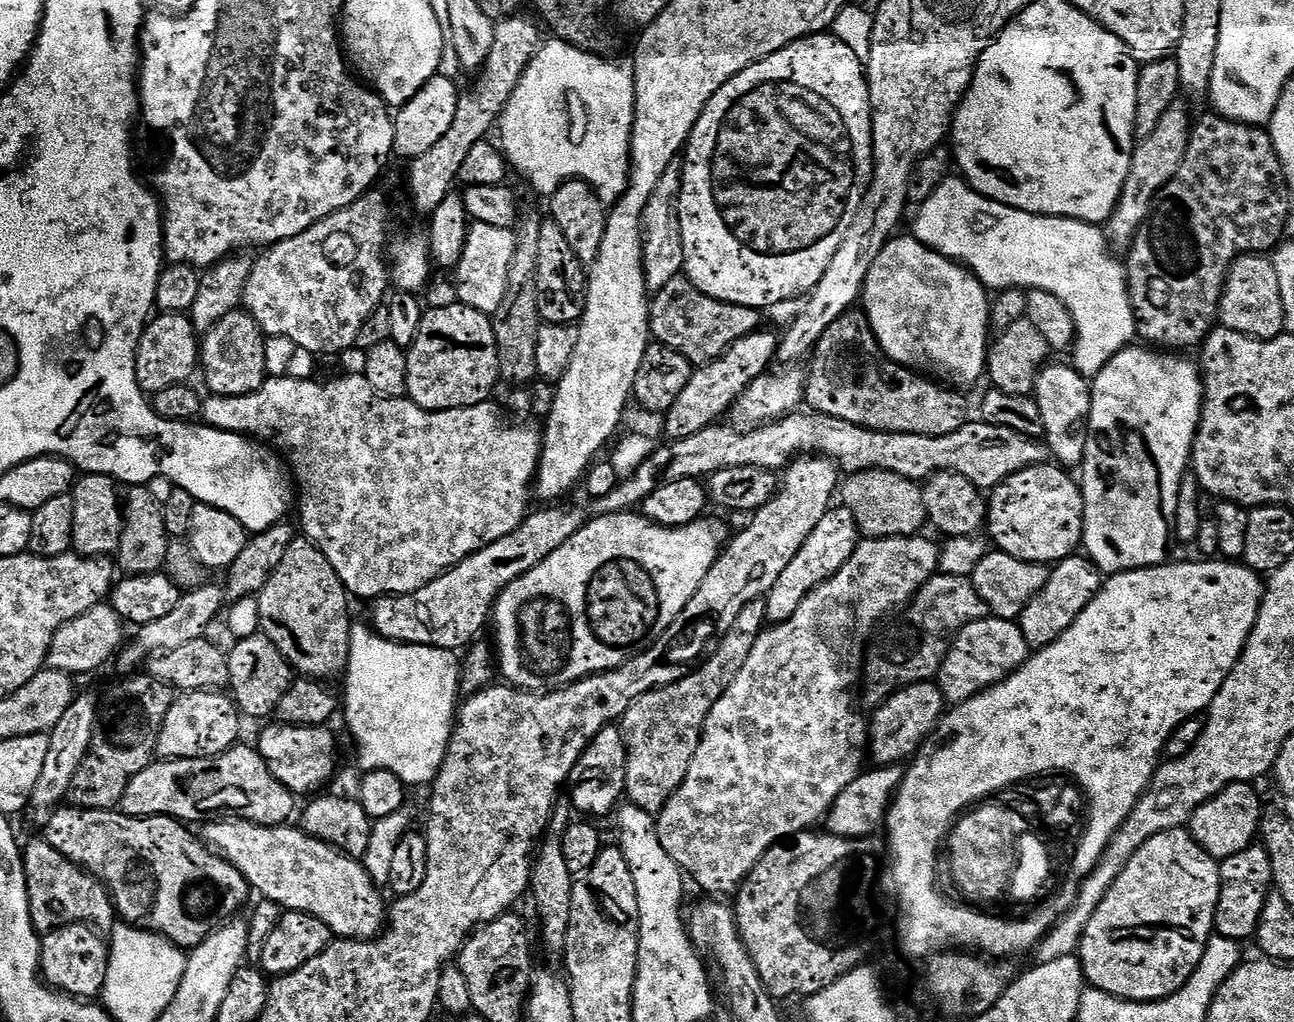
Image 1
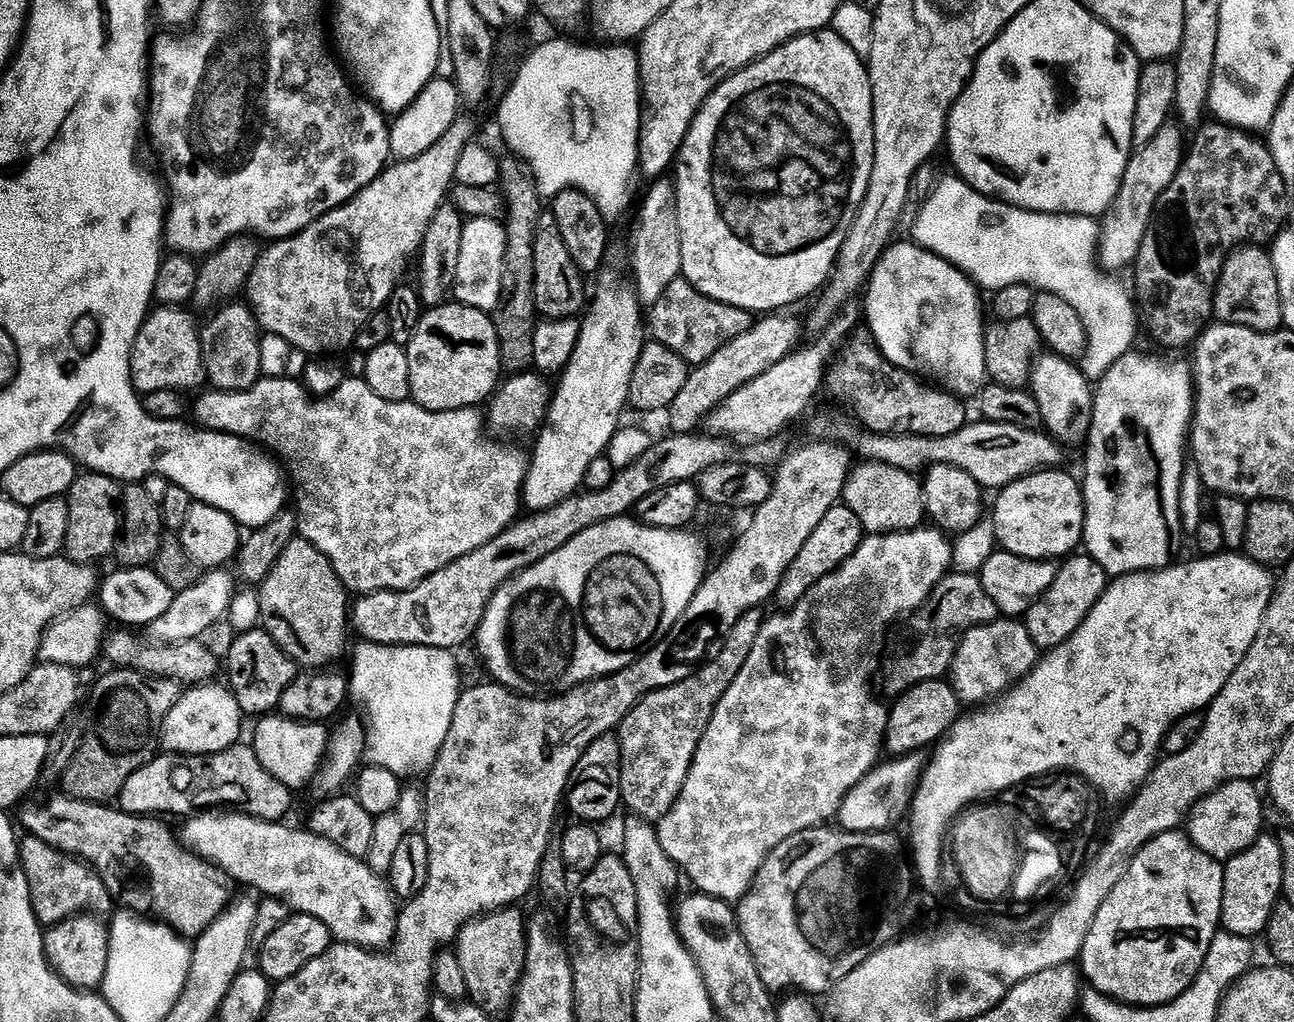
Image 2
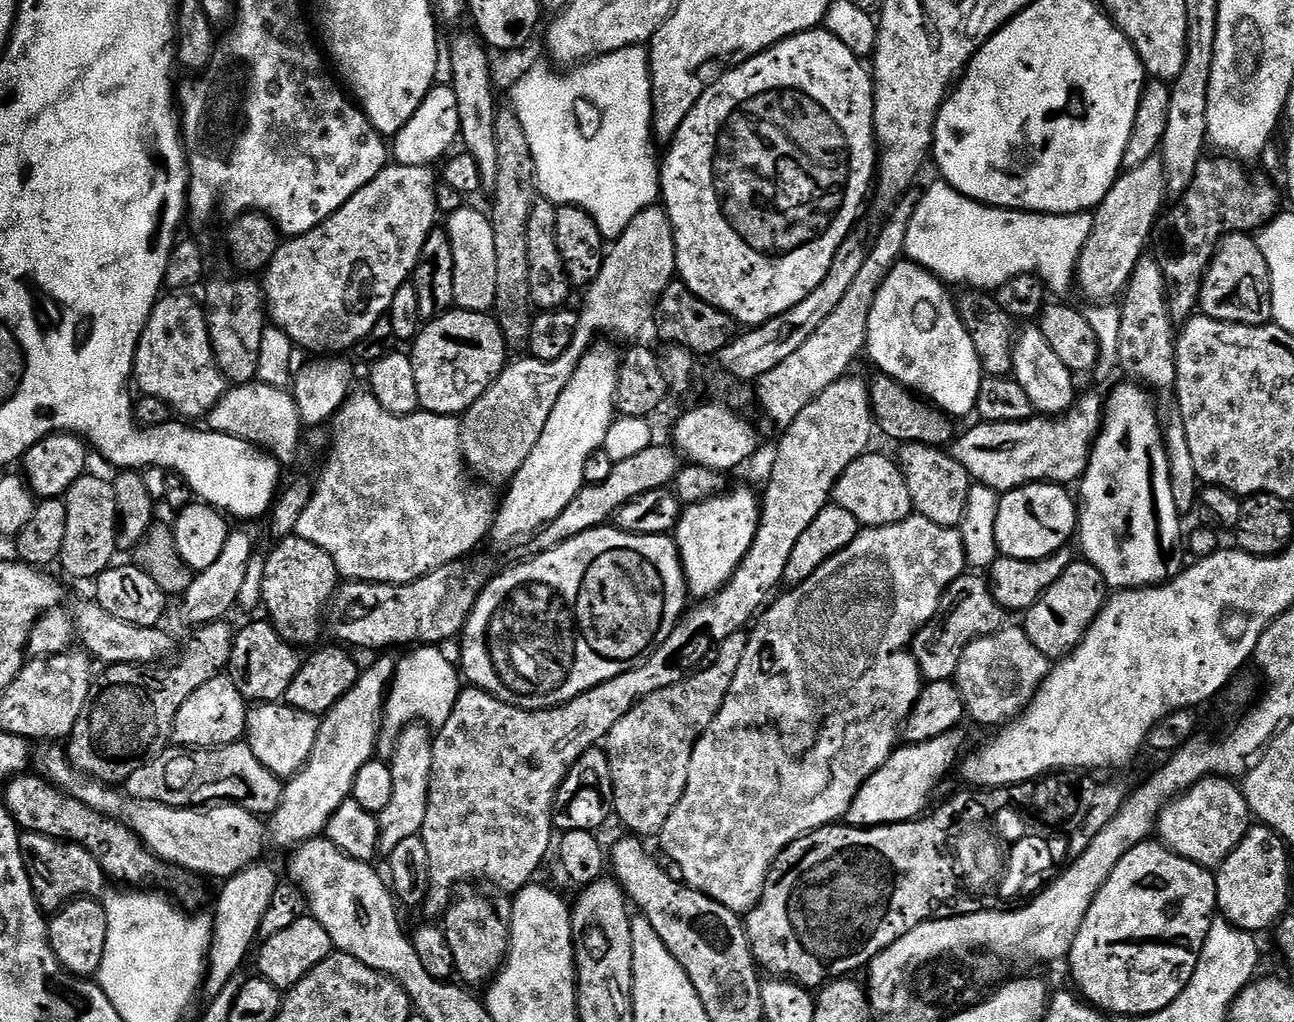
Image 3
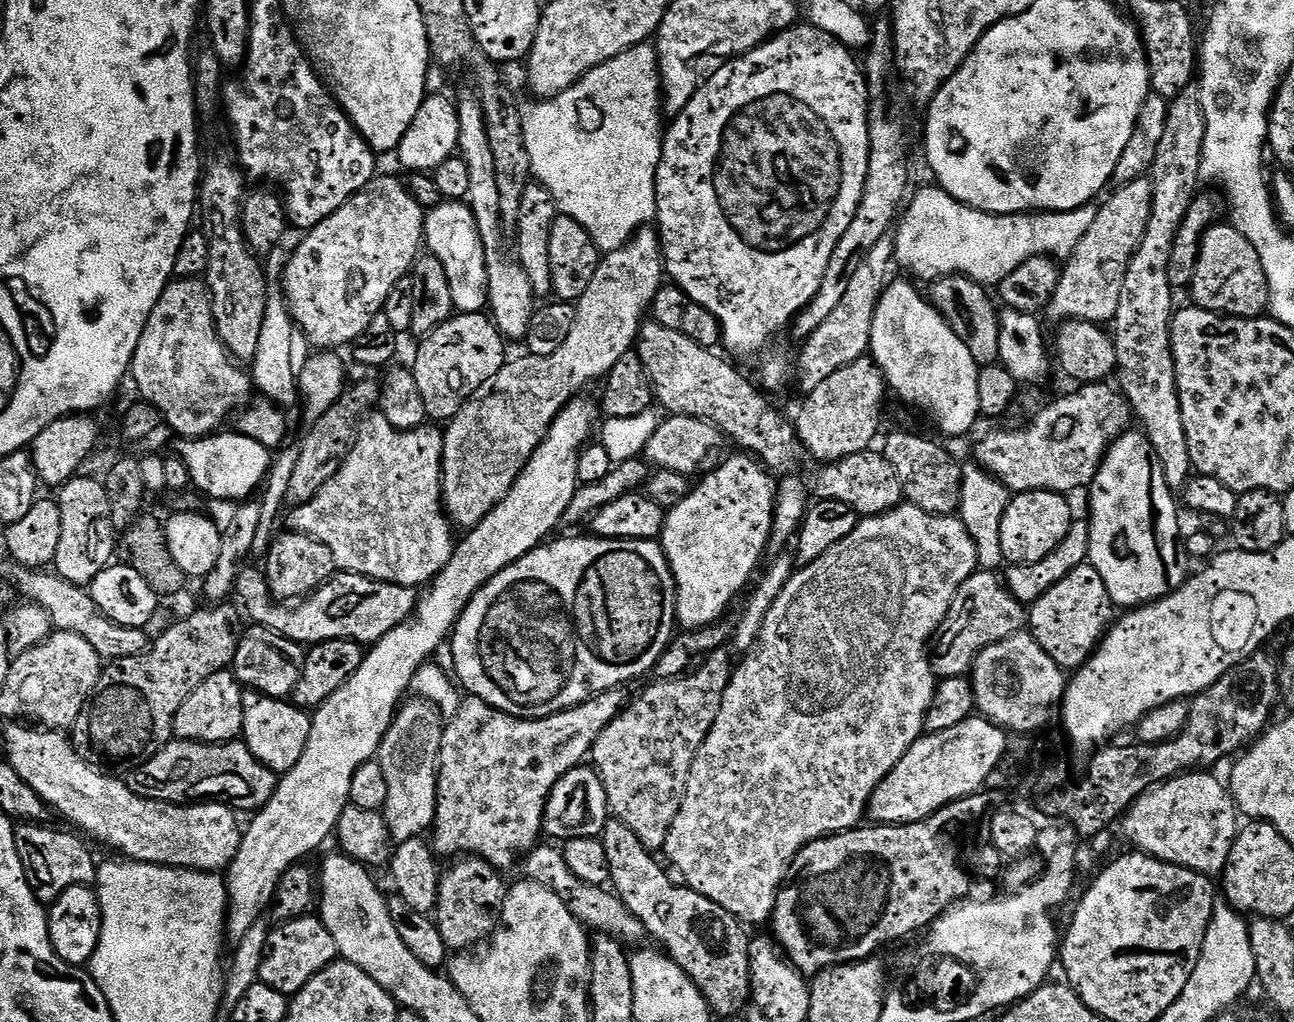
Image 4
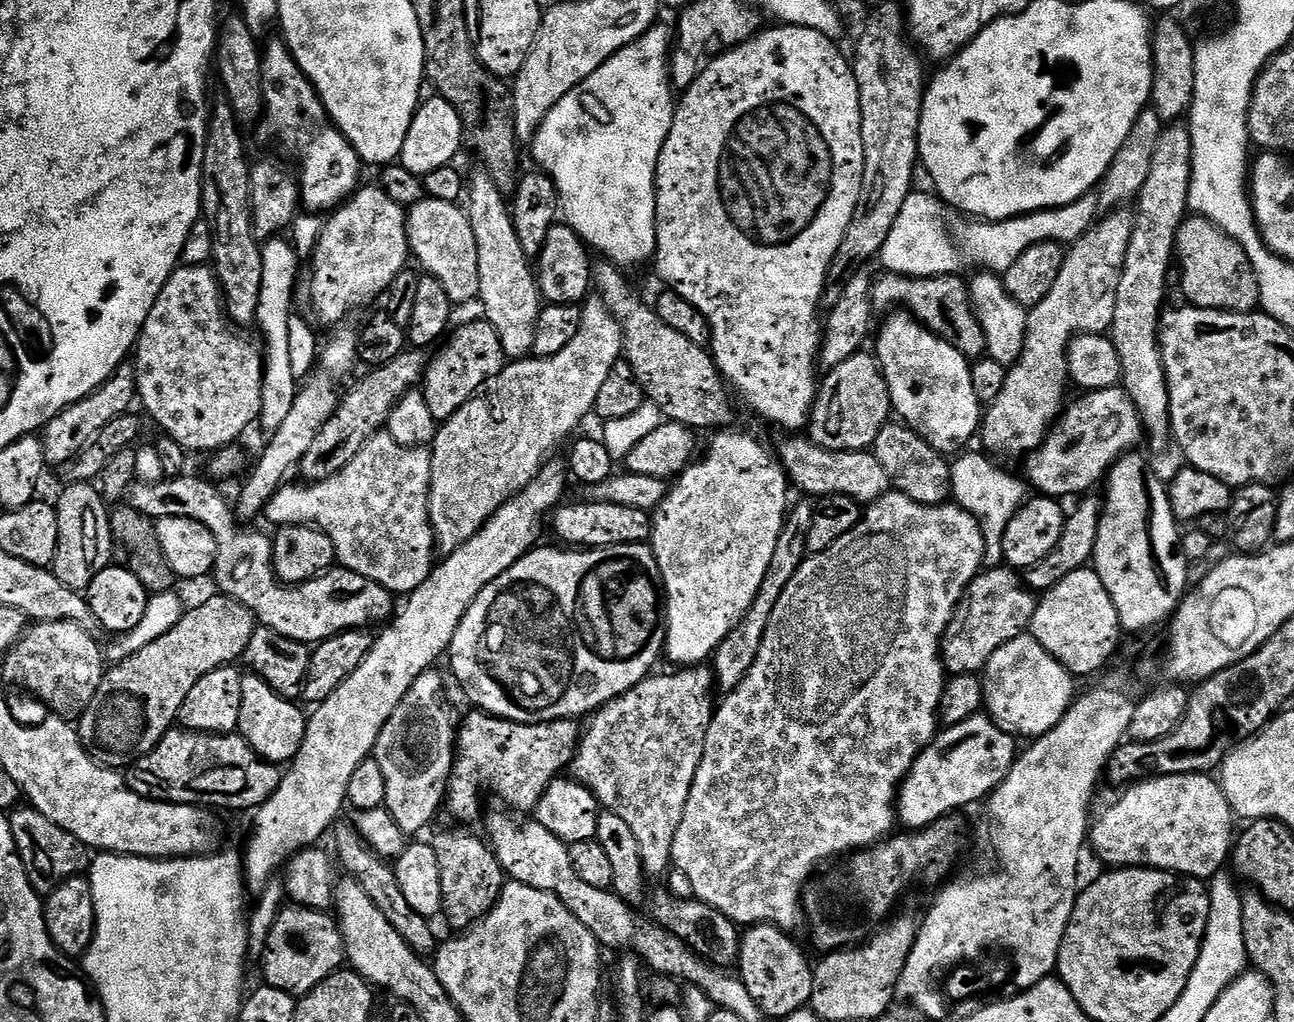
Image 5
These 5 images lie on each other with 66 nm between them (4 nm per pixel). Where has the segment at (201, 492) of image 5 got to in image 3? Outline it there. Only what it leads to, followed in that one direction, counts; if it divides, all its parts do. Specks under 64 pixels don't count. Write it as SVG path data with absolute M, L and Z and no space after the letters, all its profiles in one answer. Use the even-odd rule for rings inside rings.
M457 562L455 564L447 564L445 568L439 568L434 570L430 575L418 578L413 584L366 584L363 582L344 582L337 587L336 595L332 597L327 609L326 609L326 628L333 632L337 636L335 638L341 645L351 646L356 648L384 648L380 650L392 650L395 644L412 644L408 646L440 646L443 645L443 640L455 641L457 637L461 635L468 621L468 616L472 613L472 608L476 605L476 599L480 596L480 591L488 583L490 576L489 573L484 573L482 569L476 568L473 572L468 572L464 576L463 563Z

